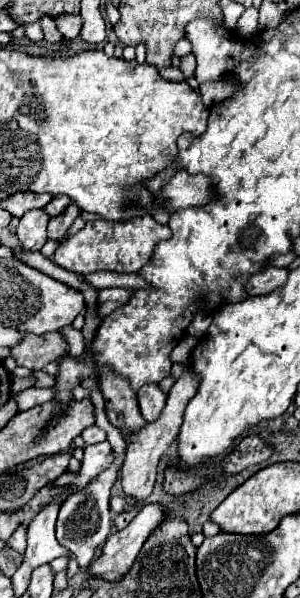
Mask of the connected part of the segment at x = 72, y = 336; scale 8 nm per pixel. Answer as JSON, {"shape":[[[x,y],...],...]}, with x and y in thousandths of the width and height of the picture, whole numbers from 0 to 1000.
{"shape":[[[220,545],[207,552],[207,559],[220,559],[220,569],[227,569],[227,579],[233,579],[233,595],[267,602],[280,595],[280,569],[273,569],[273,555],[247,552],[240,545]]]}

